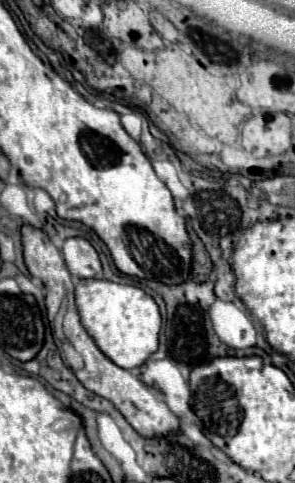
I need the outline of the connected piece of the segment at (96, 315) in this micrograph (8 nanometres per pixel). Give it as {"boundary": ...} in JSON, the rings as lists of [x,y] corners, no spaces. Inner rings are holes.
{"boundary":[[[85,279],[75,287],[75,305],[87,333],[115,365],[133,369],[143,365],[157,351],[161,315],[153,297],[143,289],[107,279]]]}

